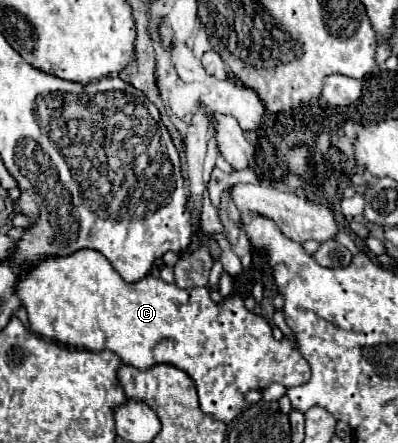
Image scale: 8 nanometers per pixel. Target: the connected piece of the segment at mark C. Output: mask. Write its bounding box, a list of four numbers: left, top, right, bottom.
[19,251,311,423]

